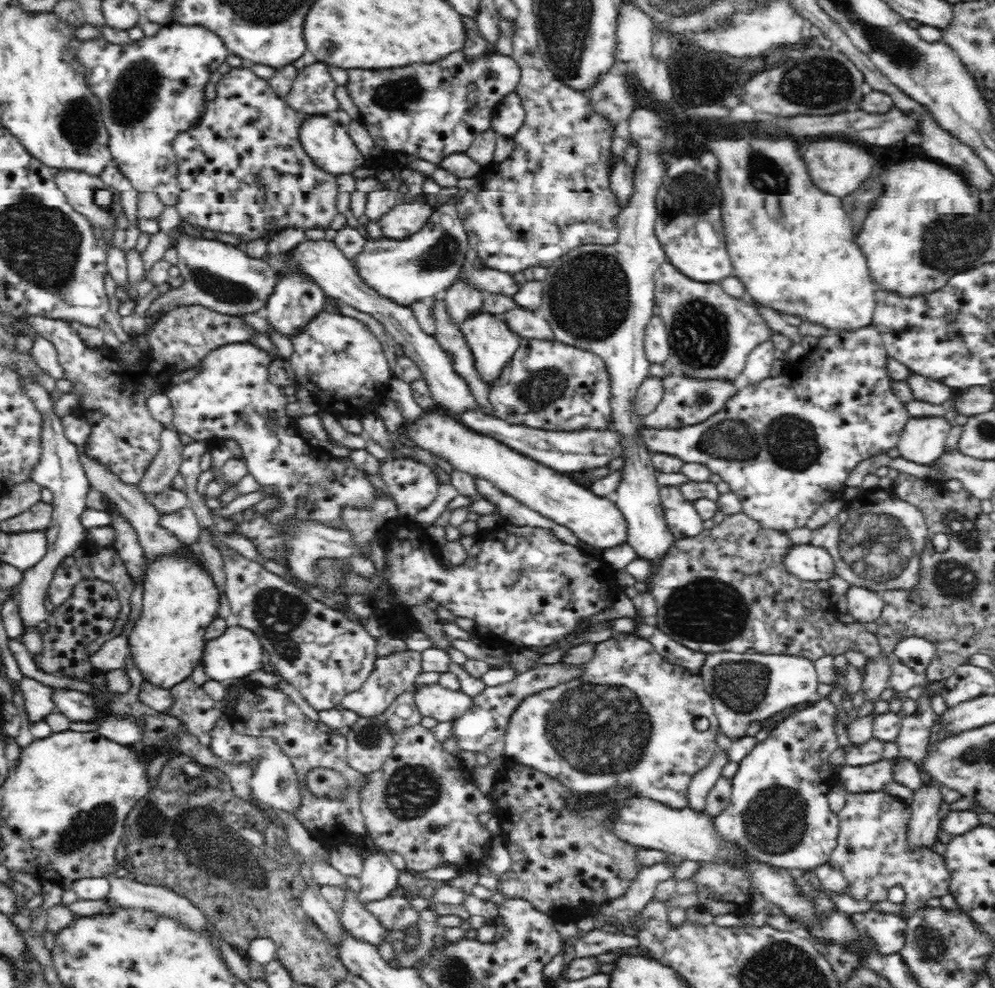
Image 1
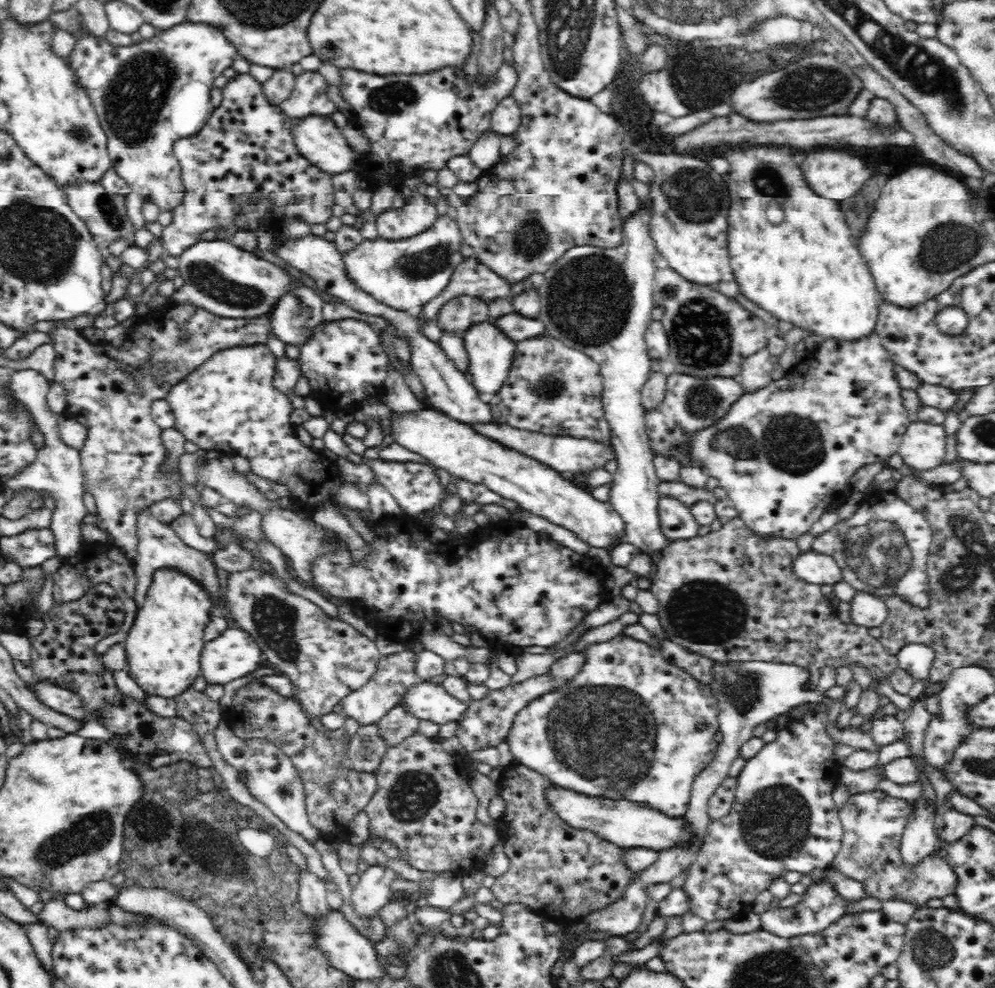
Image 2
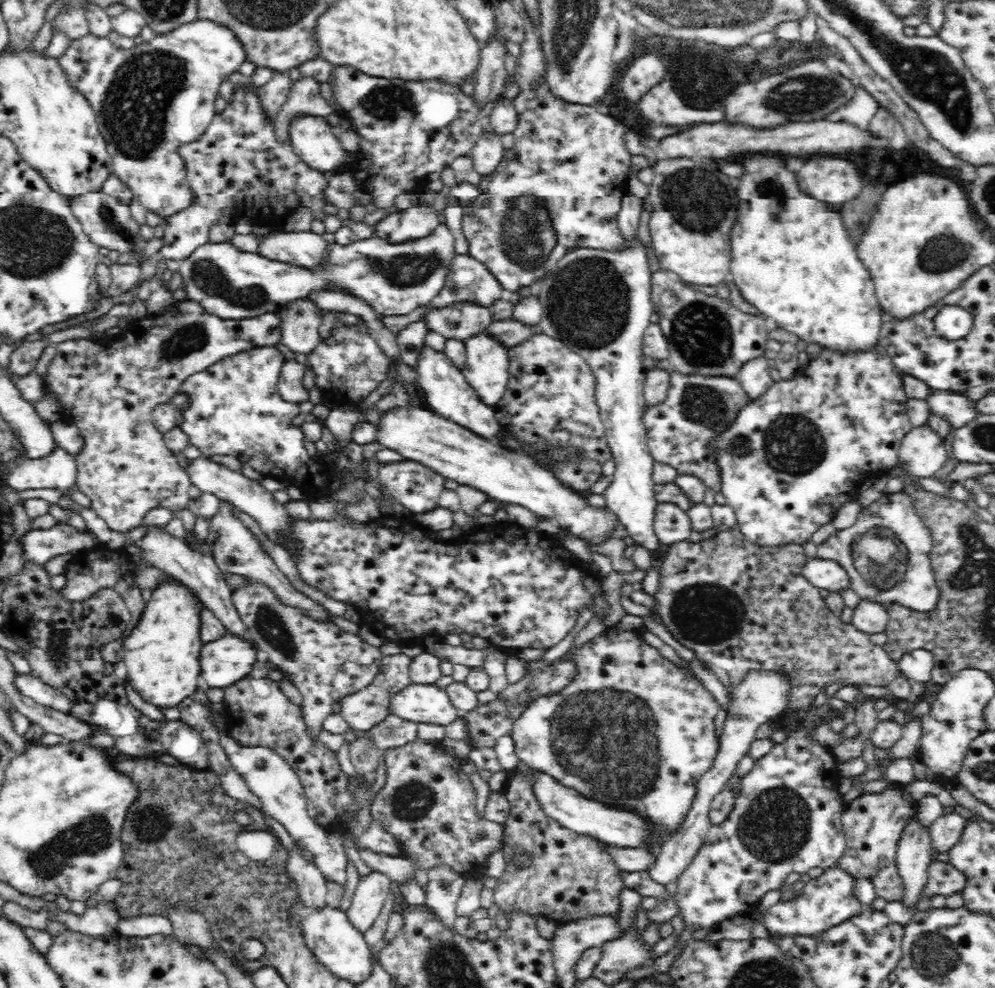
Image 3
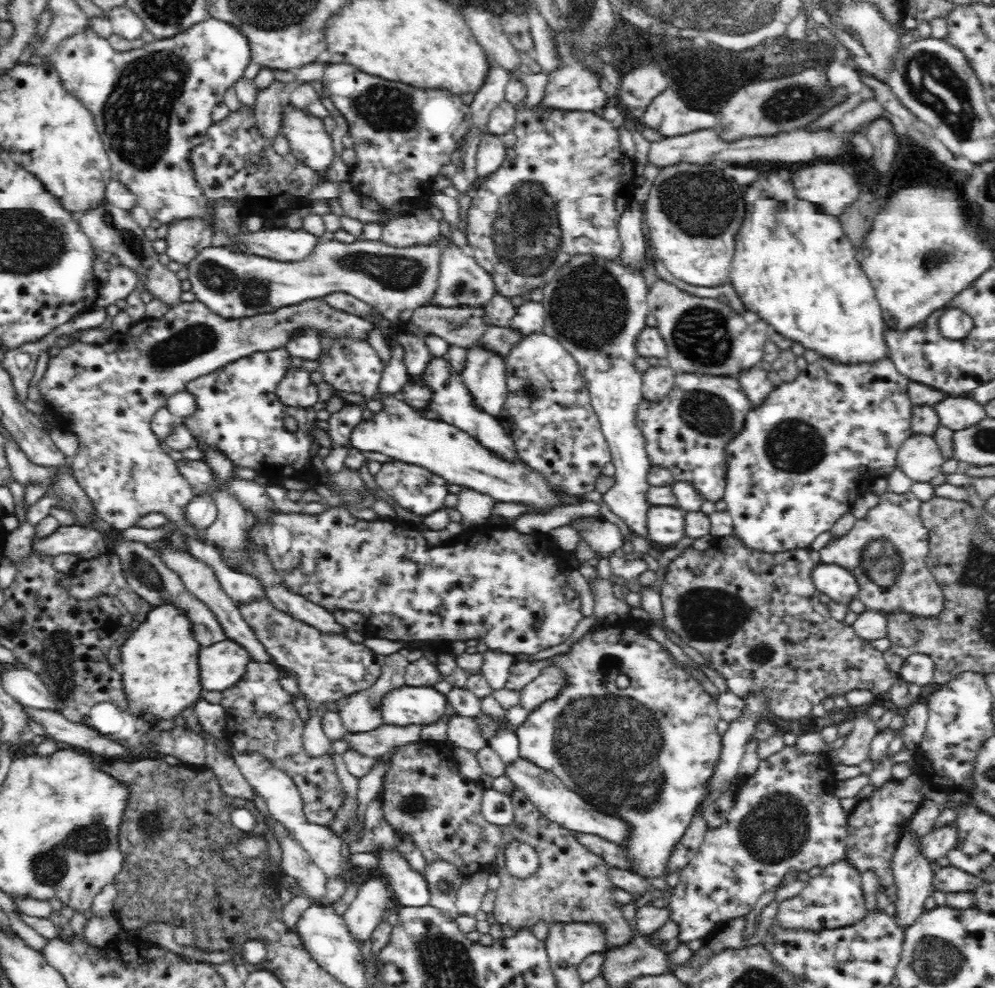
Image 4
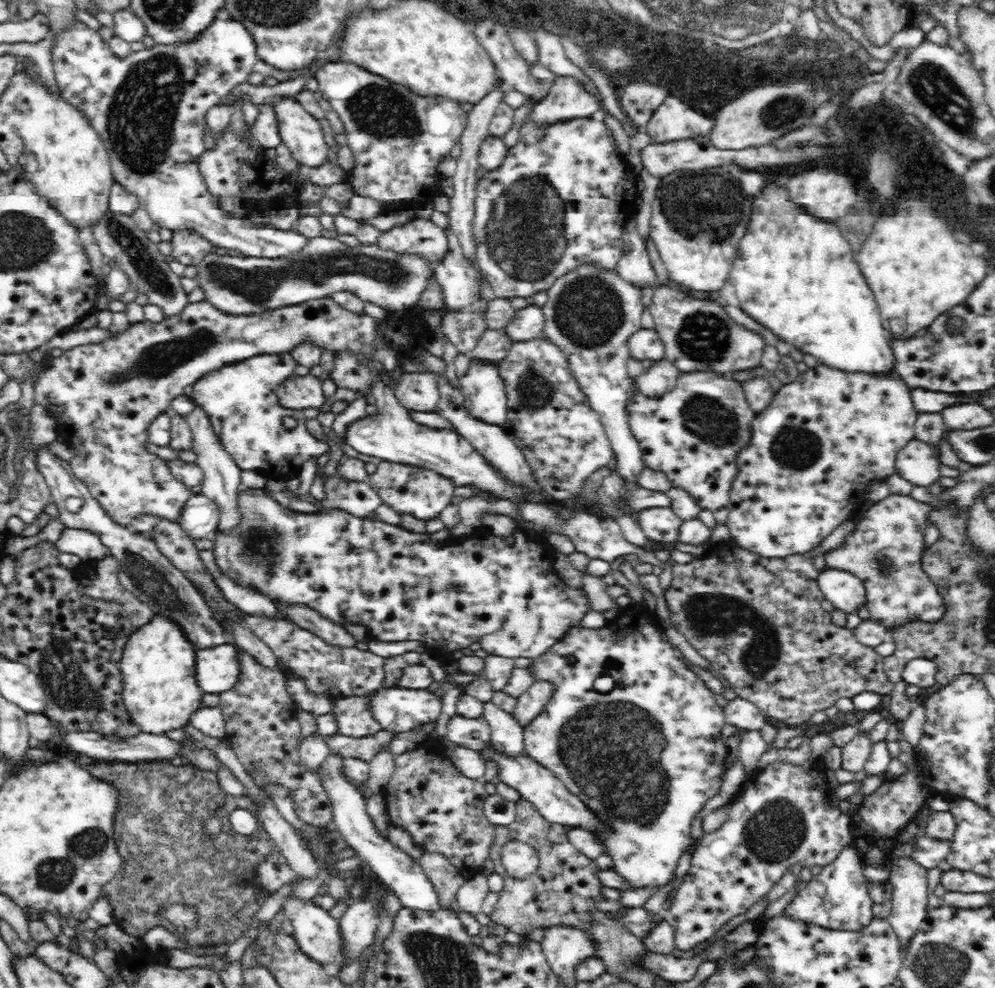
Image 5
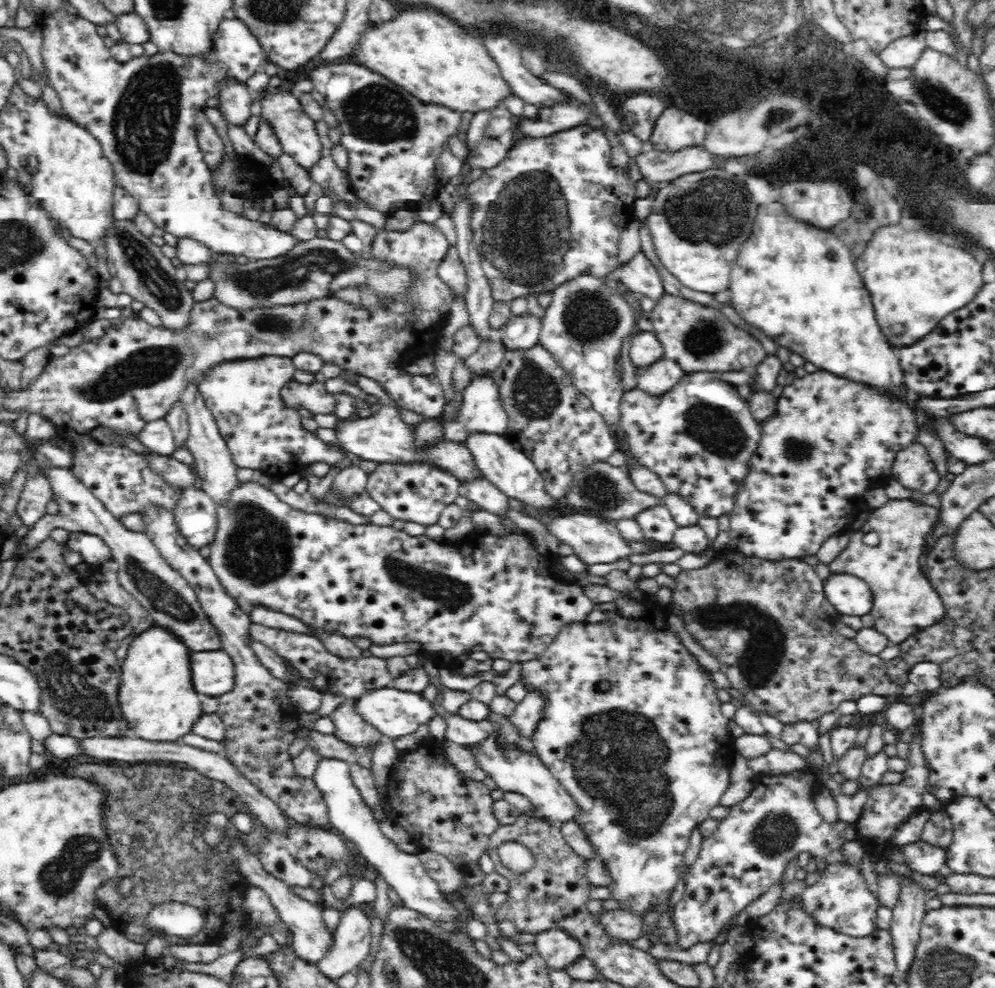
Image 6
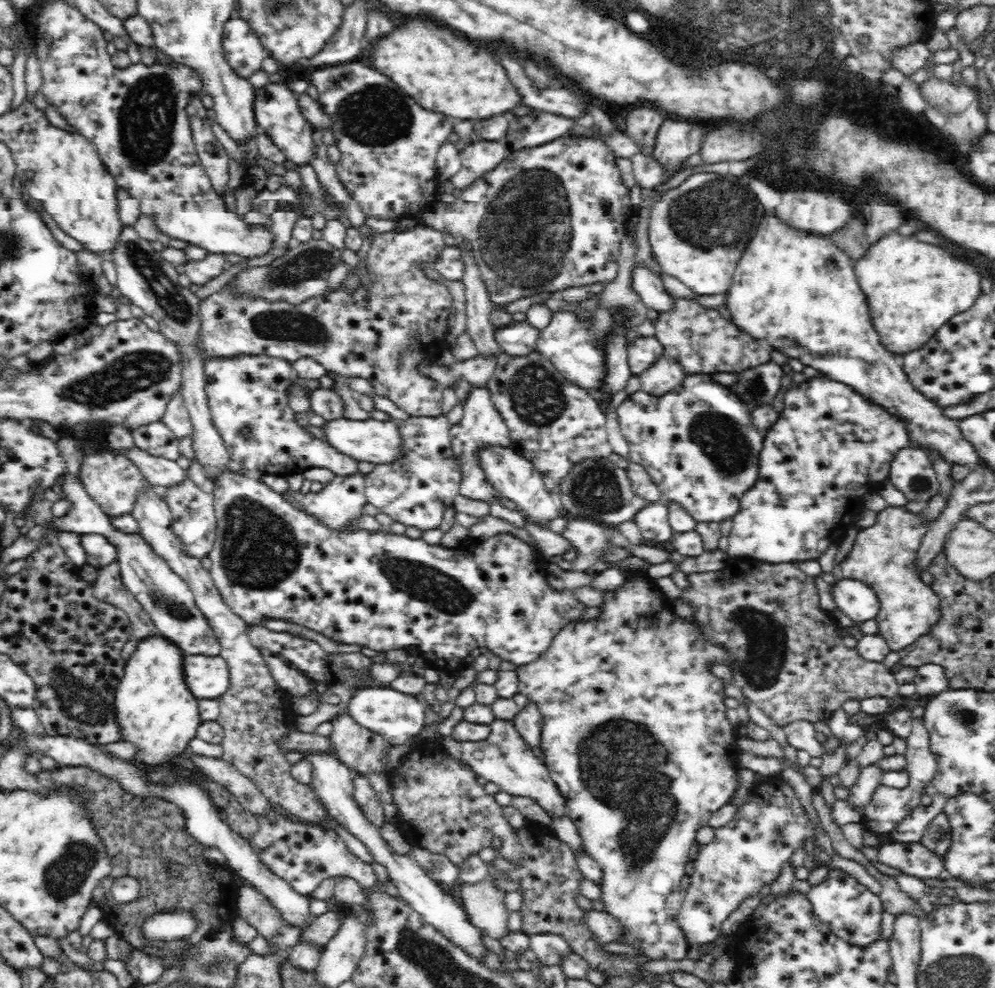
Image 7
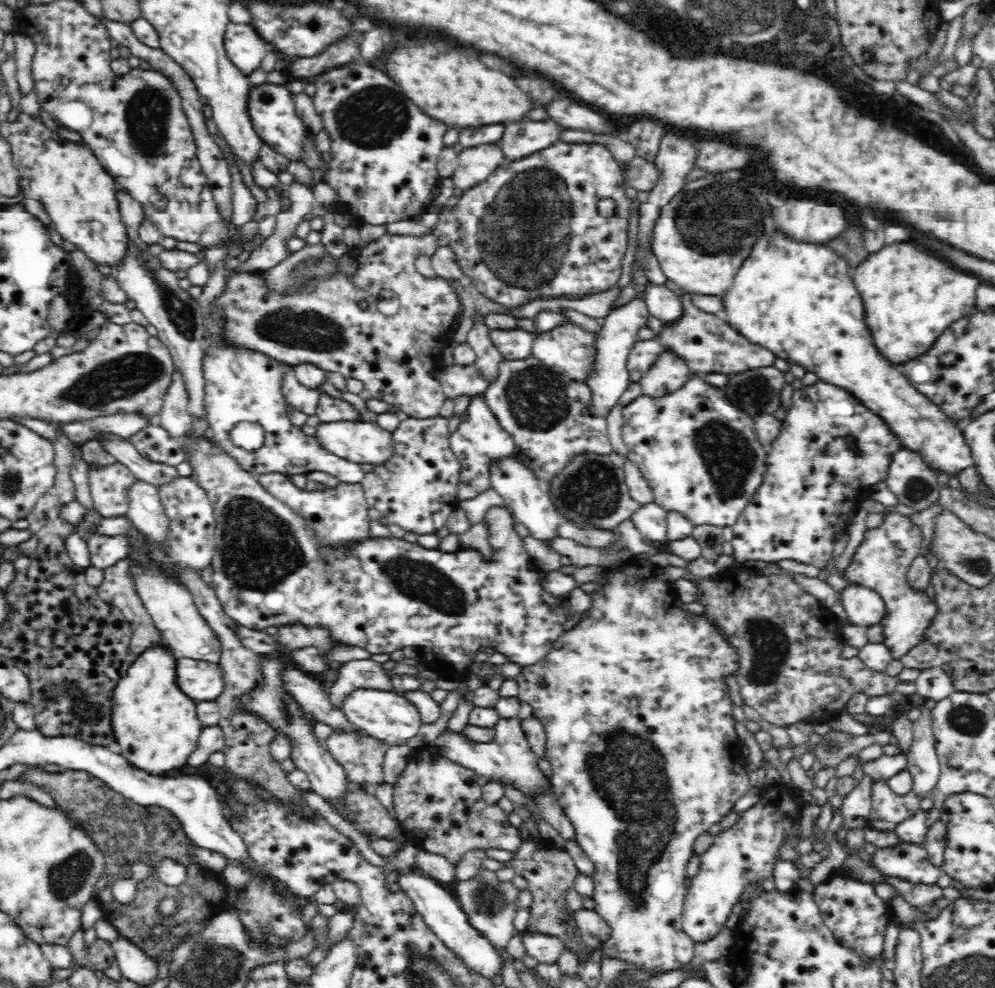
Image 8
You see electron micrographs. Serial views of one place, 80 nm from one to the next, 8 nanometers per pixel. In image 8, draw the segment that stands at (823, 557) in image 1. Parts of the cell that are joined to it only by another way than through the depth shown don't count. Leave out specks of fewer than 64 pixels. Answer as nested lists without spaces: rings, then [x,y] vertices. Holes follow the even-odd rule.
[[[848,584],[841,588],[838,597],[846,611],[847,619],[852,625],[870,627],[878,624],[886,614],[884,601],[878,592],[866,585]]]

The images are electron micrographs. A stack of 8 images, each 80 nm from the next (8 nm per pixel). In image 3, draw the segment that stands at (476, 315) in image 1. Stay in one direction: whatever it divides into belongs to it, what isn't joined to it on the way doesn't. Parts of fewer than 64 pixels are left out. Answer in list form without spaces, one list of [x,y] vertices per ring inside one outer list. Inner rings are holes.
[[[482,331],[464,340],[466,364],[461,371],[484,403],[494,406],[509,381],[509,352],[500,340]]]

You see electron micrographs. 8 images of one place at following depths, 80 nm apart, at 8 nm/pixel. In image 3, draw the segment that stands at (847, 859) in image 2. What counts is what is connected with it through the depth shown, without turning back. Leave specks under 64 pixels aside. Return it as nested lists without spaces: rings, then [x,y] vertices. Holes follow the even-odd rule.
[[[891,784],[881,792],[861,794],[844,804],[841,825],[845,832],[846,850],[836,862],[848,876],[869,880],[876,896],[887,902],[902,901],[906,894],[905,880],[898,871],[898,842],[908,821],[917,813],[917,803],[905,786]],[[931,860],[926,867],[922,896],[950,896],[959,893],[965,883],[964,875],[955,866],[940,860]]]

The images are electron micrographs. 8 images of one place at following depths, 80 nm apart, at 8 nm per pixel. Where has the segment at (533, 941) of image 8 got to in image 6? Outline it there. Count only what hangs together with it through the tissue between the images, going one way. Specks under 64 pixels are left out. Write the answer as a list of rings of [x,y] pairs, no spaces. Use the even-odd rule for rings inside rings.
[[[550,929],[535,934],[536,951],[554,970],[564,970],[584,958],[584,947],[564,929]]]

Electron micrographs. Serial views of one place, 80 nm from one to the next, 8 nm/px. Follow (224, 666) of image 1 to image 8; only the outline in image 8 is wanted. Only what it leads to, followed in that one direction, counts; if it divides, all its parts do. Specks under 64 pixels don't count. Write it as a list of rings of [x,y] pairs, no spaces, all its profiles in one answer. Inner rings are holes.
[[[177,657],[177,674],[180,688],[186,695],[196,701],[217,700],[226,688],[225,671],[221,662],[215,664],[214,661],[194,659],[190,657]]]

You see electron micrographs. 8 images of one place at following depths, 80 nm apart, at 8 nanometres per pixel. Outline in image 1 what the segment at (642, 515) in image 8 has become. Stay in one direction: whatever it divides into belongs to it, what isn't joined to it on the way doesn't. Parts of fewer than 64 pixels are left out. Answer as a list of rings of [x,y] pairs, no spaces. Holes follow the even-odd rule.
[[[660,486],[659,495],[664,516],[676,539],[692,538],[704,530],[704,519],[677,486]]]

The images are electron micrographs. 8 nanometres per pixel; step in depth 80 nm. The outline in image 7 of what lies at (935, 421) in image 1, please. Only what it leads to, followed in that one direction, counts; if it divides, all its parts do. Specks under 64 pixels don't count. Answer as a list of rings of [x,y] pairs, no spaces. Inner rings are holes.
[[[906,447],[896,452],[890,468],[888,479],[908,502],[928,502],[940,491],[938,475],[924,447]]]

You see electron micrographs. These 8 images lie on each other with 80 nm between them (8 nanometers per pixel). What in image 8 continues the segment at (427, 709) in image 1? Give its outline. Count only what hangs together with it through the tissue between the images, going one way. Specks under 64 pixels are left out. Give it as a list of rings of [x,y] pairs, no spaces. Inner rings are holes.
[[[362,688],[354,690],[342,704],[342,712],[358,730],[368,733],[387,745],[403,745],[416,736],[424,725],[418,707],[408,696],[388,689]]]

